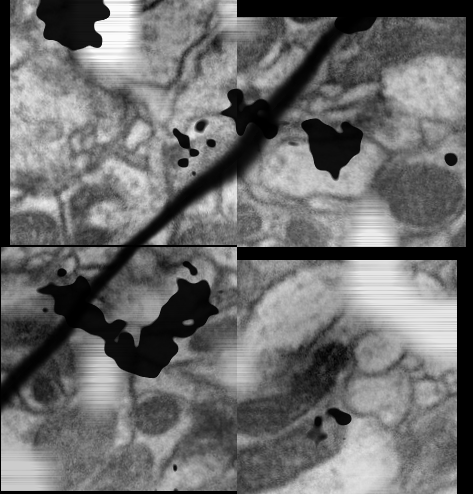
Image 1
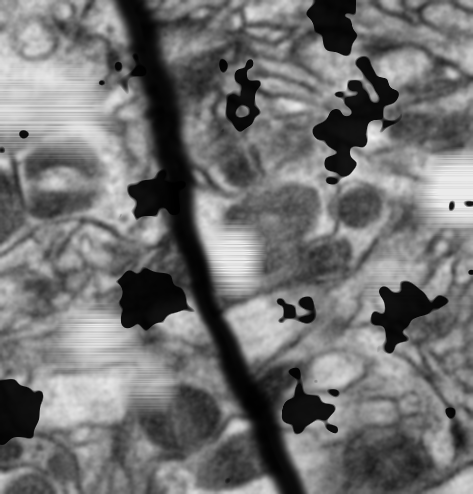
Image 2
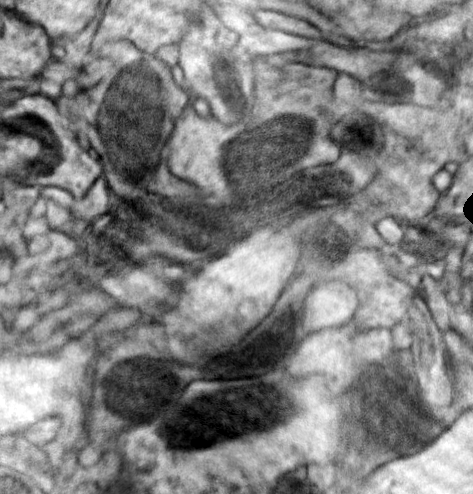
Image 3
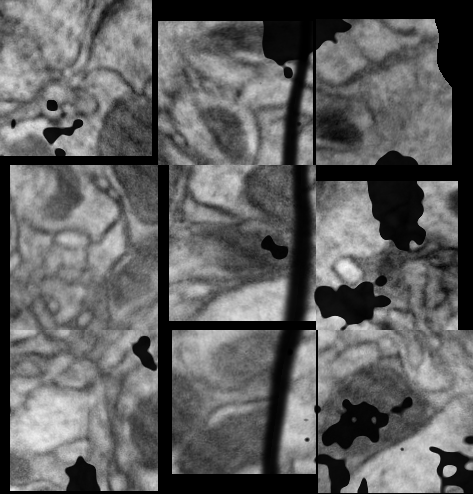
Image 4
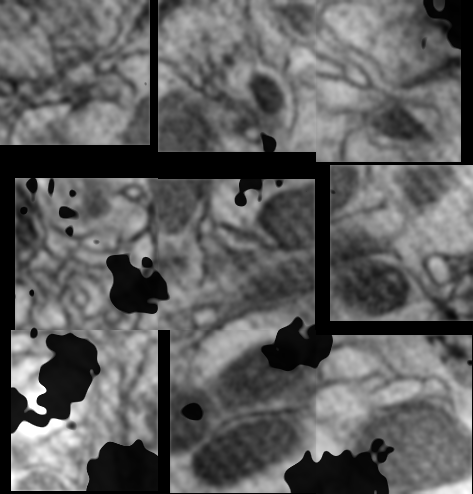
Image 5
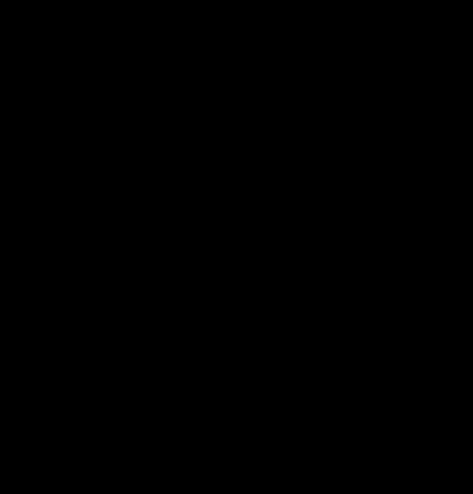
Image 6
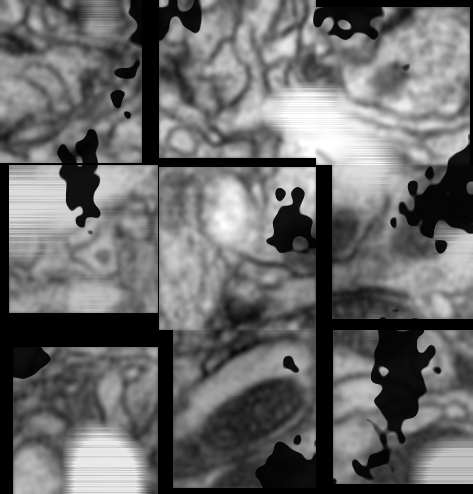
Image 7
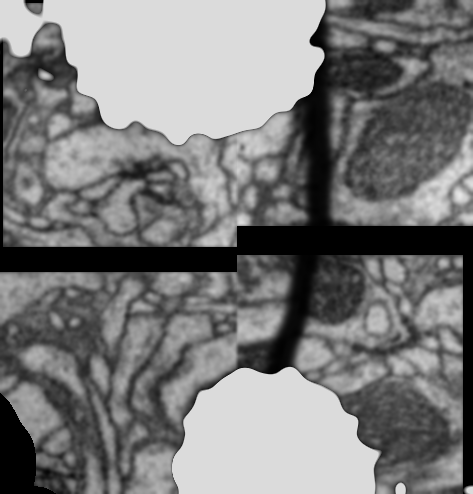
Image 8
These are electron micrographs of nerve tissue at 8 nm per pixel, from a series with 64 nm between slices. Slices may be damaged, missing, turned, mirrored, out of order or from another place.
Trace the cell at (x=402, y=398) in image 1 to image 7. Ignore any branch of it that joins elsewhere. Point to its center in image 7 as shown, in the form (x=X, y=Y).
(x=353, y=441)

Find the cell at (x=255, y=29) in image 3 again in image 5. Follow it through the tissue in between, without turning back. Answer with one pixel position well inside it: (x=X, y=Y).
(x=263, y=20)

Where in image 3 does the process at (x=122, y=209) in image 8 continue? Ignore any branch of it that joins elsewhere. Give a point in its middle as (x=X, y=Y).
(x=62, y=199)

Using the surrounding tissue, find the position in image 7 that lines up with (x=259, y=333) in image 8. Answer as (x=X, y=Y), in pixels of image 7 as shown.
(x=246, y=380)

